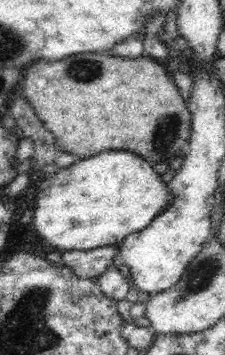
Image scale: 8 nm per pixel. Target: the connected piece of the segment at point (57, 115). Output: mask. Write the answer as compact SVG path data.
M77 53L63 61L39 61L24 68L21 77L23 96L50 131L60 152L73 153L76 159L91 157L103 149L135 149L147 161L168 161L186 150L191 131L191 112L171 74L148 56L115 57L111 54Z

